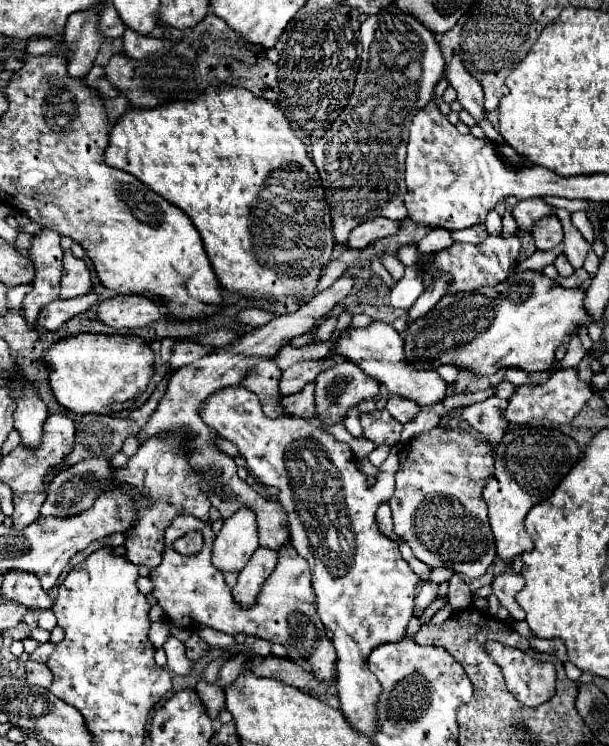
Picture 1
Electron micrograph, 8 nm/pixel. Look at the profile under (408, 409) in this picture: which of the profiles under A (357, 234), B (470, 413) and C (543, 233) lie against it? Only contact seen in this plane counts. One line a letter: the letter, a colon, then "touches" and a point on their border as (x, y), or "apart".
A: apart
B: apart
C: apart

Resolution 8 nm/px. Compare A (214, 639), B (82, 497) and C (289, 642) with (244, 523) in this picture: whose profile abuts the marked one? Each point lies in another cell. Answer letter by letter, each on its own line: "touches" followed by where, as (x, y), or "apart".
A: apart
B: apart
C: touches (210, 557)

